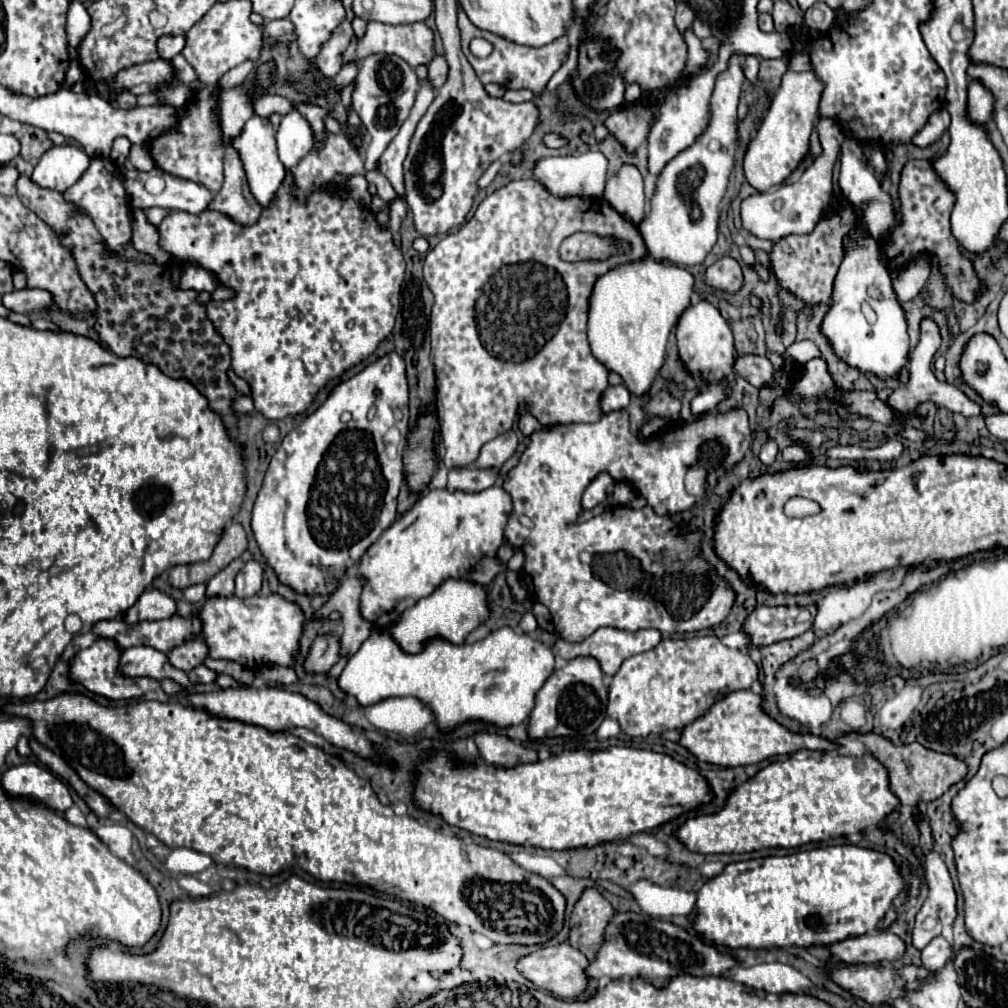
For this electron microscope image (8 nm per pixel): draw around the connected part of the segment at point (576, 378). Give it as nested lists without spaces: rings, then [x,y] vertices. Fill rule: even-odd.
[[[519,180],[511,182],[493,194],[489,194],[475,210],[471,220],[463,224],[459,230],[447,234],[433,250],[429,250],[425,262],[423,262],[423,276],[427,286],[431,288],[435,296],[435,304],[429,315],[429,332],[431,338],[431,352],[433,352],[433,362],[435,362],[435,376],[437,376],[437,404],[439,404],[439,420],[441,420],[441,406],[443,406],[443,424],[441,424],[441,442],[443,442],[443,464],[445,468],[457,468],[457,466],[469,466],[477,460],[479,450],[483,444],[489,440],[505,434],[507,430],[513,428],[517,418],[521,416],[521,408],[535,416],[541,424],[569,424],[569,422],[597,422],[601,418],[601,408],[599,400],[603,390],[609,386],[607,384],[607,374],[609,370],[595,360],[591,354],[591,348],[587,344],[587,308],[589,308],[589,296],[593,290],[595,280],[605,274],[607,270],[623,264],[623,262],[633,262],[635,258],[645,256],[645,242],[639,234],[639,230],[627,222],[619,212],[615,212],[603,198],[555,198],[547,194],[545,186],[539,184],[537,180]],[[575,232],[591,232],[601,238],[613,238],[619,242],[627,242],[629,250],[621,254],[613,254],[605,260],[583,260],[583,262],[565,262],[559,256],[559,246],[565,238],[569,238]]]

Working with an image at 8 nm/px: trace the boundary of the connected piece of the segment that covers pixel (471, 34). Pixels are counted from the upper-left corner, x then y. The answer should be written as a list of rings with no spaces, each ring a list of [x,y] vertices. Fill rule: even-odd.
[[[459,14],[459,30],[461,30],[461,46],[463,46],[463,54],[467,56],[469,64],[473,66],[475,74],[479,76],[479,80],[483,84],[489,84],[489,82],[495,82],[499,86],[505,86],[505,88],[527,88],[531,90],[535,96],[541,96],[547,88],[547,82],[551,80],[551,76],[561,68],[561,64],[567,60],[567,54],[569,54],[569,42],[567,38],[559,38],[559,42],[551,42],[543,48],[531,48],[531,46],[519,46],[515,42],[507,42],[505,38],[499,38],[495,34],[487,34],[485,30],[475,30],[475,26],[471,26],[471,22],[467,22],[467,16],[465,14]],[[475,36],[481,36],[485,40],[489,40],[493,44],[493,52],[491,56],[487,58],[477,58],[469,52],[469,42],[475,38]]]

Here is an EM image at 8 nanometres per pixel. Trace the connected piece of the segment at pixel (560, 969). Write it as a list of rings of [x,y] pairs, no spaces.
[[[569,944],[547,946],[547,948],[543,948],[539,952],[533,952],[533,954],[525,956],[525,958],[521,958],[517,962],[519,972],[525,978],[529,978],[535,986],[539,986],[543,990],[549,990],[555,996],[565,998],[565,1000],[577,1000],[587,990],[587,984],[589,984],[587,966],[589,966],[589,960],[583,954],[579,954],[579,950],[569,946]]]

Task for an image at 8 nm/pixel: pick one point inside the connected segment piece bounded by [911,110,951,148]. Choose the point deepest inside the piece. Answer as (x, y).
(938, 123)

